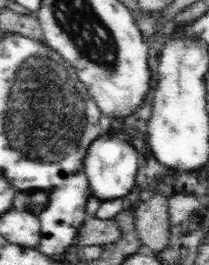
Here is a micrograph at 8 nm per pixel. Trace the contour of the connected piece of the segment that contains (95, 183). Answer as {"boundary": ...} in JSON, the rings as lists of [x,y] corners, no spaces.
{"boundary":[[[126,129],[119,132],[110,130],[90,143],[84,160],[84,173],[88,178],[92,195],[98,200],[110,201],[110,199],[122,198],[134,188],[138,175],[139,152],[131,143],[132,137],[134,133]]]}

